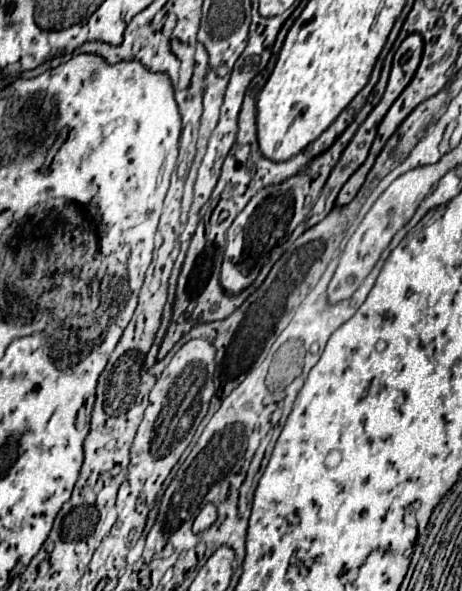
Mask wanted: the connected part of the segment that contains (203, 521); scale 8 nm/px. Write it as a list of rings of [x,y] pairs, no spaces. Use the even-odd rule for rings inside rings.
[[[200,512],[194,520],[194,532],[204,532],[216,522],[216,512]]]

